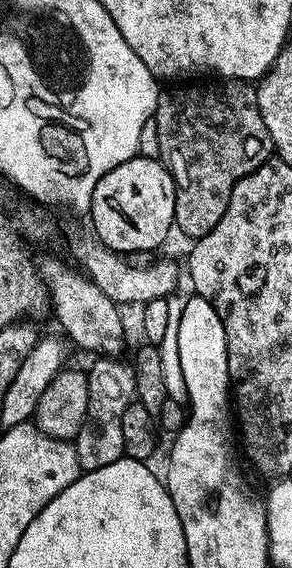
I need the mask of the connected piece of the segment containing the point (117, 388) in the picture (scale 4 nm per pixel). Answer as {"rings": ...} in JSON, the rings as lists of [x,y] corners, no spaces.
{"rings":[[[103,355],[88,368],[87,414],[75,439],[77,458],[82,470],[107,467],[125,456],[123,443],[123,412],[136,400],[137,384],[132,364],[117,360],[119,358]]]}

